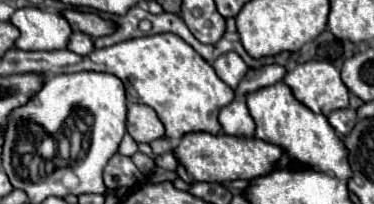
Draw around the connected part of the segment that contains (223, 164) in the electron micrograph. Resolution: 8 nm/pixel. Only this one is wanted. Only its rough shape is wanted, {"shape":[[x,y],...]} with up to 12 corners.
{"shape":[[186,134],[176,158],[196,182],[272,174],[284,148],[260,138]]}

